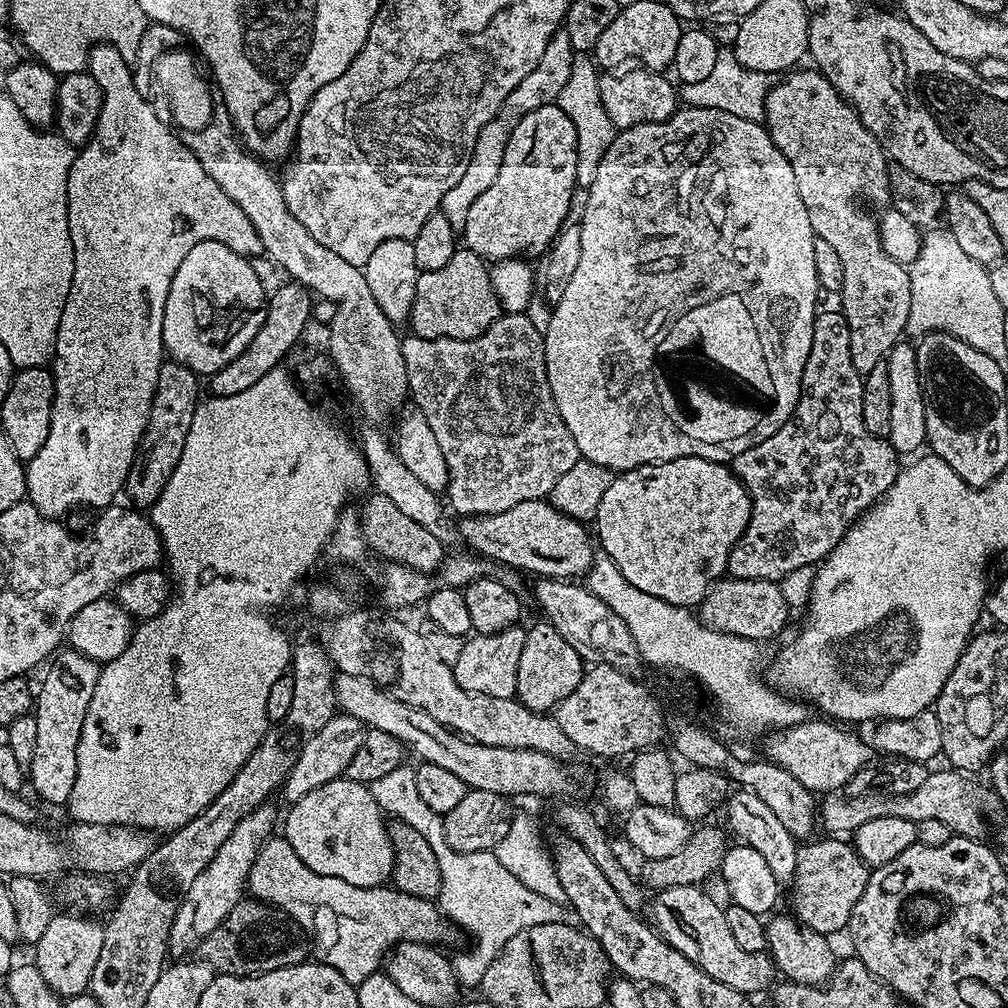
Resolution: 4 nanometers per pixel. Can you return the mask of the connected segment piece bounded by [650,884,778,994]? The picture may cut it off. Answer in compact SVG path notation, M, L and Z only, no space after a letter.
M691 884L655 893L650 900L652 927L670 947L678 950L678 954L690 958L690 962L710 974L710 978L745 994L760 992L763 988L771 989L778 976L778 969L771 956L764 952L742 950L742 946L734 942L730 926L726 926L724 908L716 905L704 890L703 887Z

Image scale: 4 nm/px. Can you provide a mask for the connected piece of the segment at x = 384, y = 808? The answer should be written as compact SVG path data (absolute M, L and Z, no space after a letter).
M401 766L390 770L390 774L378 778L378 782L370 787L381 812L392 820L401 820L410 826L410 830L418 830L418 834L430 842L430 850L434 850L434 858L442 874L439 899L444 900L443 915L453 925L461 924L472 935L472 949L454 960L456 979L463 987L465 984L475 989L480 985L486 966L494 962L502 946L506 946L514 934L530 926L567 924L573 919L574 913L567 903L550 902L550 898L542 898L542 894L534 894L534 890L522 886L522 882L518 882L518 878L514 878L514 874L498 862L495 851L459 852L451 848L444 837L443 816L430 810L430 806L426 806L418 795L415 767Z

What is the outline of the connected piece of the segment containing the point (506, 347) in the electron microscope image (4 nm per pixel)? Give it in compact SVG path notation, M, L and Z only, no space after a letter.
M501 314L478 338L469 340L455 340L454 338L422 338L411 334L405 335L400 341L402 346L402 362L406 366L408 391L411 403L430 422L430 430L434 430L434 438L442 450L442 458L446 458L448 467L448 486L446 500L452 503L457 517L489 516L502 514L502 510L510 510L510 506L518 506L518 502L543 500L551 497L554 482L566 474L574 466L574 462L581 460L578 446L574 446L574 438L570 438L570 430L566 430L566 422L562 422L562 414L558 414L558 406L554 402L554 394L550 390L550 382L546 374L546 358L544 357L543 331L531 320L528 314Z

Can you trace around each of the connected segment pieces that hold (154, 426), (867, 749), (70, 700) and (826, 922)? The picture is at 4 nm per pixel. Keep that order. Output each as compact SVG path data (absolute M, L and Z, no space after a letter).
M165 362L158 370L158 386L154 390L154 402L150 406L150 418L136 450L136 460L130 466L123 491L133 500L137 509L151 509L155 500L166 490L166 482L174 474L174 466L186 450L186 438L190 434L190 422L194 422L196 406L202 399L201 381L196 373L175 362Z
M805 718L802 723L783 730L776 730L767 737L763 755L773 764L784 767L813 794L836 794L844 788L874 756L874 749L867 739L846 732L845 727L824 718Z
M71 650L57 651L43 669L44 681L40 684L40 692L38 688L34 696L38 746L34 746L26 776L30 788L32 784L33 790L48 804L64 806L72 796L78 770L76 747L82 738L82 722L86 718L86 710L90 710L90 698L94 698L94 686L98 686L100 669L101 665L97 661Z
M813 839L797 847L796 869L790 885L791 911L810 930L832 938L835 932L843 933L847 929L850 914L858 898L862 898L862 890L866 890L870 869L847 839L824 839L828 840Z

